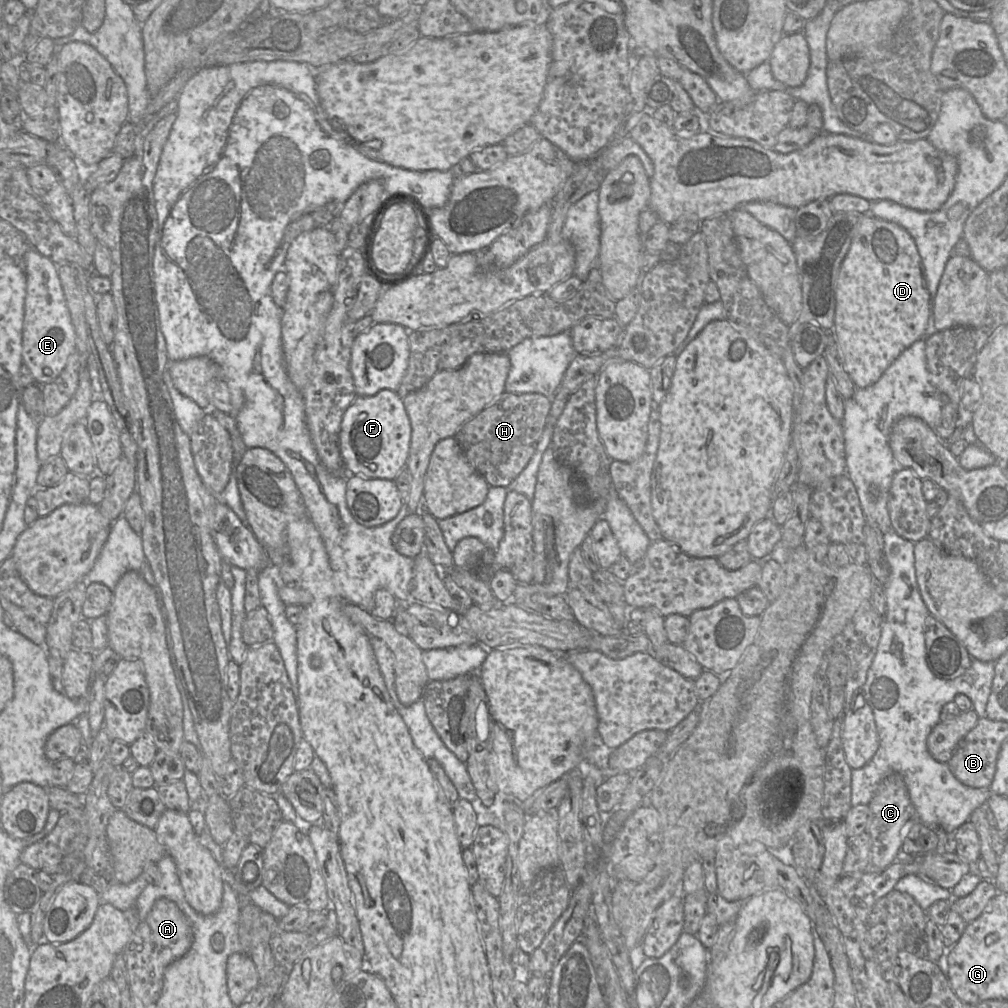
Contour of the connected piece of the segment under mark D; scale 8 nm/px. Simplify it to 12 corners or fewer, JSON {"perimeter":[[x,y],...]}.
{"perimeter":[[863,214],[836,282],[856,388],[927,328],[913,238]]}

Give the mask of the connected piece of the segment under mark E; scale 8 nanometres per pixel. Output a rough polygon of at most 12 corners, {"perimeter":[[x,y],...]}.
{"perimeter":[[29,248],[22,361],[37,385],[76,351],[57,265]]}

